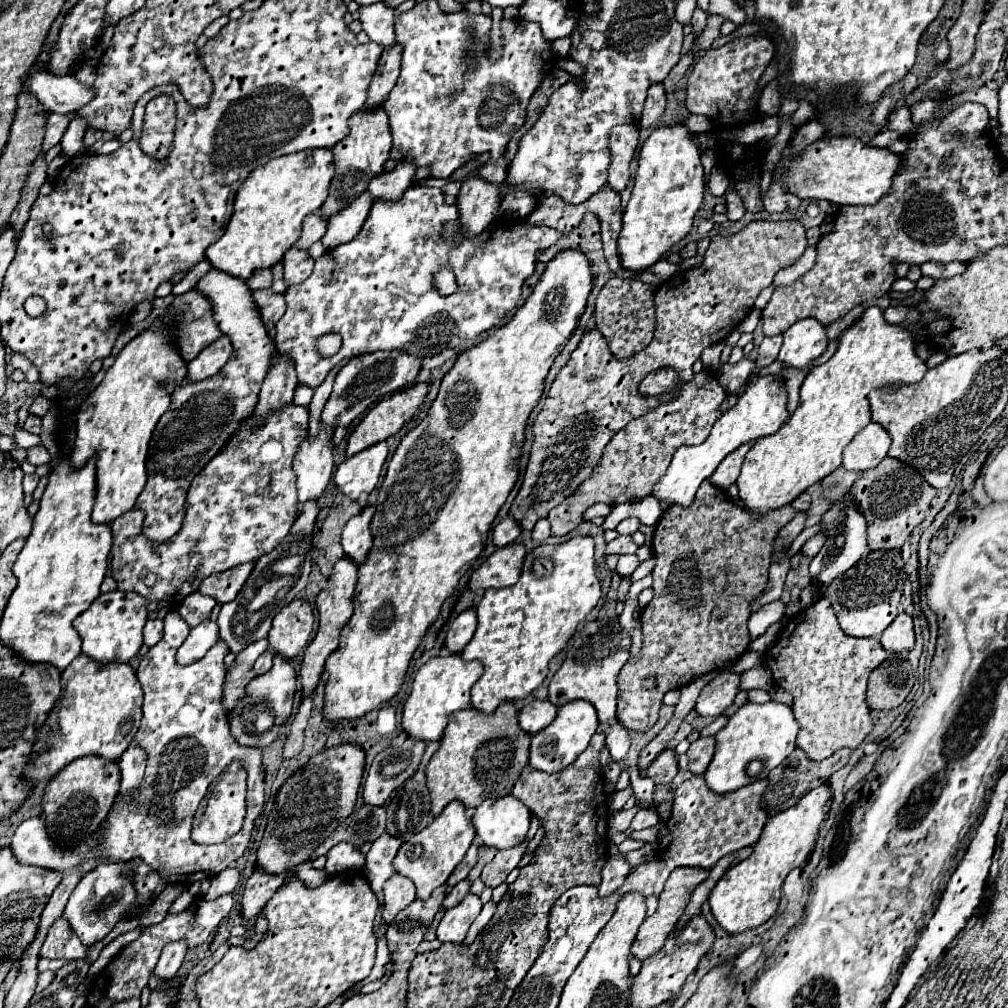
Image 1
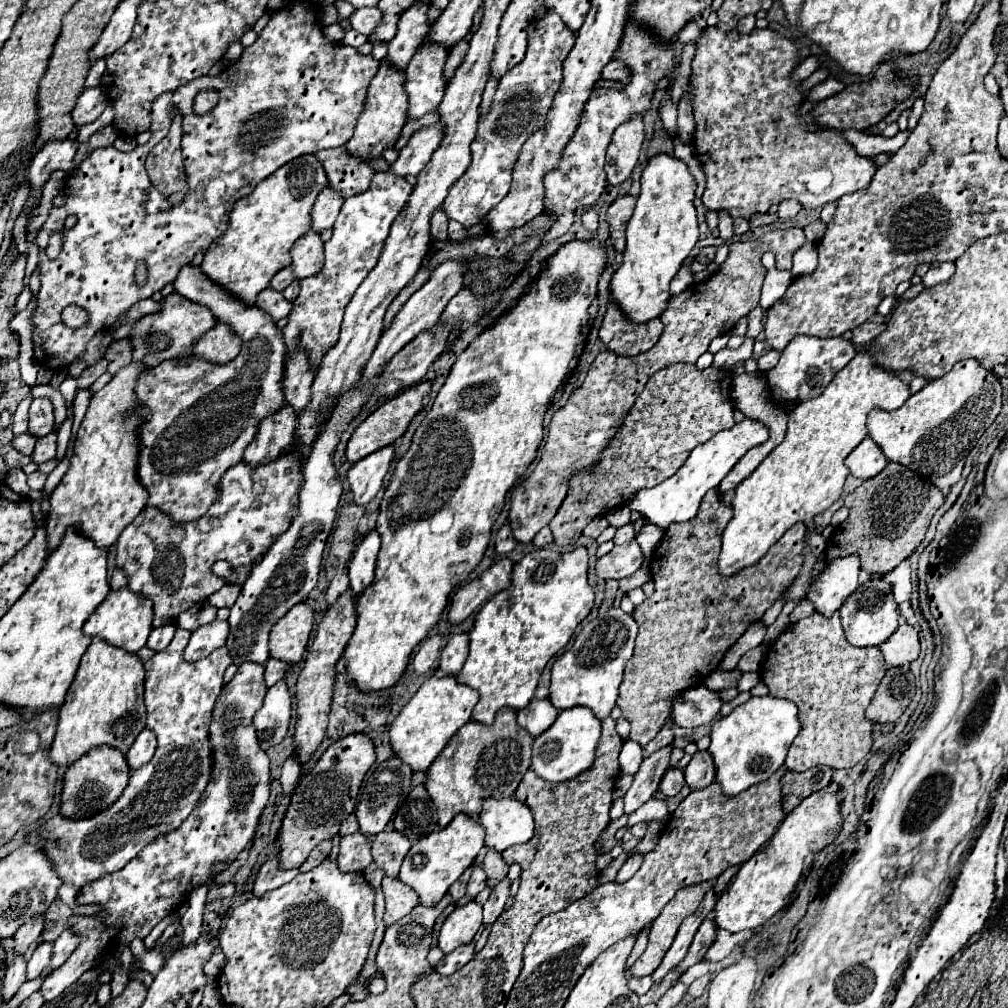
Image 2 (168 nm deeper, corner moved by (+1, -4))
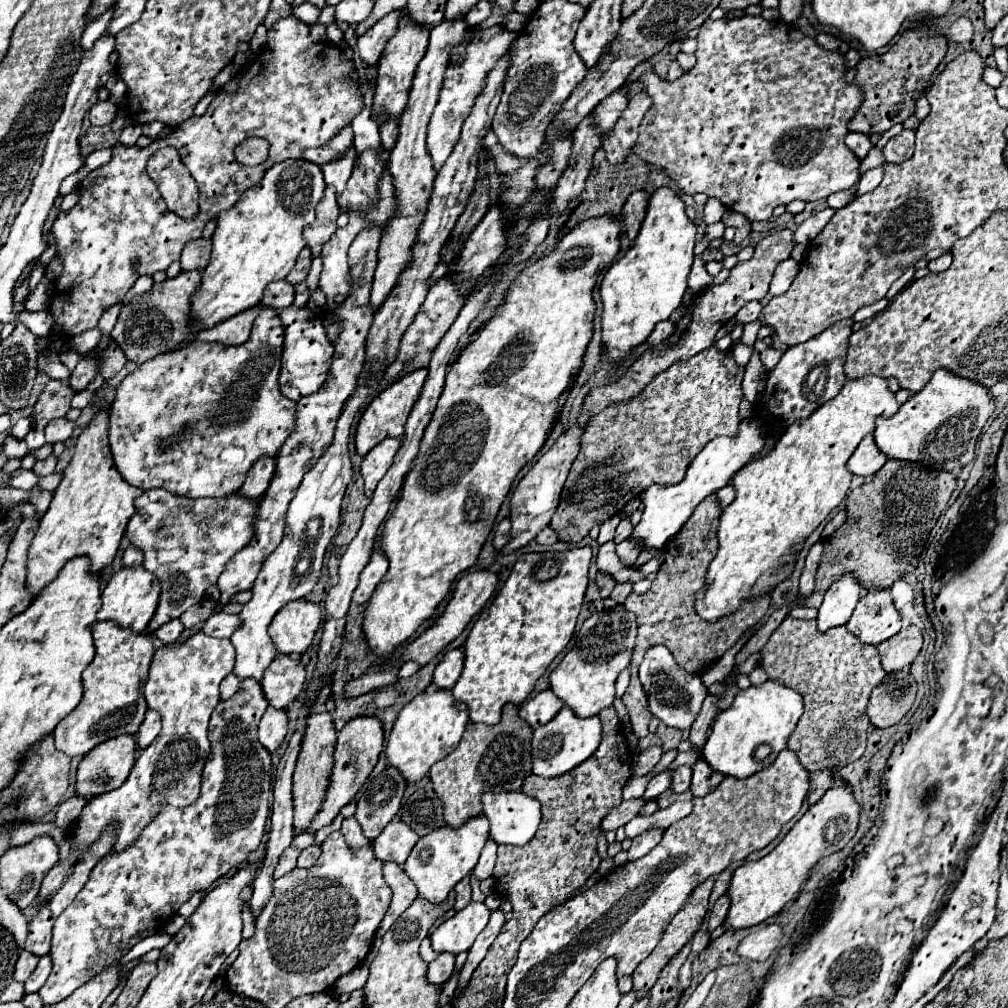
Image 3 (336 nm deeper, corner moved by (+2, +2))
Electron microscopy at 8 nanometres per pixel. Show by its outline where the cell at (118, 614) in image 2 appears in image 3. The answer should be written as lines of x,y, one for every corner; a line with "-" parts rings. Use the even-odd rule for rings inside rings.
143,565
133,567
133,569
121,569
109,579
105,591
101,593
103,607
97,613
97,619
99,621
115,621
121,627
129,627
137,633
143,633
147,629
147,623
151,621
155,609
157,609
159,595
161,595
159,581

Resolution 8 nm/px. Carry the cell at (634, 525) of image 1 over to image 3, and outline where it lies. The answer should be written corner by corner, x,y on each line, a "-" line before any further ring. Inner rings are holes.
623,517
623,519
621,519
621,523
619,523
619,527
617,527
617,533
615,533
615,543
625,541
625,539
631,535
631,531
633,531
631,519
629,519
629,517

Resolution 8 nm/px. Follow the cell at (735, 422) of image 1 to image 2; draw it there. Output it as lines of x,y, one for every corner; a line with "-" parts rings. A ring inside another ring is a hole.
746,417
744,421
736,423
732,429
720,431
708,443
702,443
696,449
692,449
684,465
672,477
668,477
666,481
662,481
652,489
642,489
640,493
634,495
634,499
628,505
630,509
636,509
642,517
646,517
648,523
654,523
662,529
666,529
674,521
690,521
692,517
696,517
704,493
716,487
748,449
764,443
766,439
768,439
768,429
764,429
760,421
752,421

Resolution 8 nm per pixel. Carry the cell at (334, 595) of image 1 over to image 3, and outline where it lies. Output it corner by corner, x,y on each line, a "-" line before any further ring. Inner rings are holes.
317,699
313,703
313,711
307,717
307,733
301,745
301,753
297,759
297,767
295,767
295,775
293,775
293,803
295,803
295,833
303,833
309,825
311,819
317,815
321,803
323,803
323,795
327,791
327,783
329,783
329,775
331,775
331,767
333,767
333,747
337,743
337,731
333,727
333,719
331,715
325,711
325,703
323,699

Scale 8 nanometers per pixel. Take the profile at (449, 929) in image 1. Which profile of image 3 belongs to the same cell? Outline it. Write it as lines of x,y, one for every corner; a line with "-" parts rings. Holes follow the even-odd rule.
469,903
463,911
455,913
431,933
431,947
437,953
453,955
469,951
479,931
483,931
483,927
487,925
489,915
491,911
485,903

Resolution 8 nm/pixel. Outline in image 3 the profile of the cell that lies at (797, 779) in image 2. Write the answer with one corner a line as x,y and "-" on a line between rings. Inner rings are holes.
823,769
823,771
811,773
811,787
807,793
809,803
817,803
821,799
821,795
825,795
831,787
833,787
833,773
831,771

